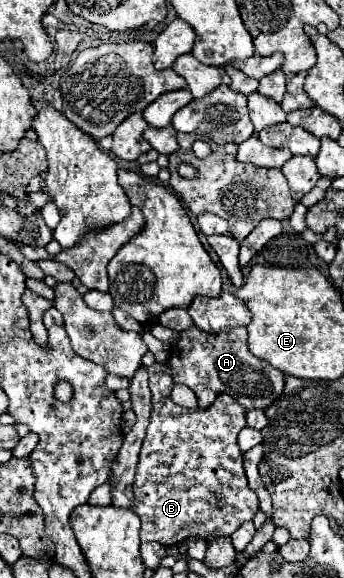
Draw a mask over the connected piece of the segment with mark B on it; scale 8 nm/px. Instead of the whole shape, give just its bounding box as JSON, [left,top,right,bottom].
[132,376,258,546]

